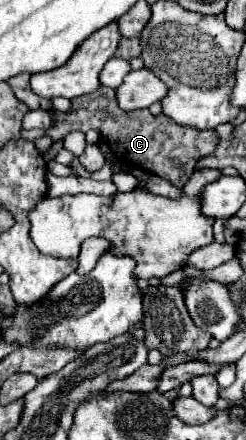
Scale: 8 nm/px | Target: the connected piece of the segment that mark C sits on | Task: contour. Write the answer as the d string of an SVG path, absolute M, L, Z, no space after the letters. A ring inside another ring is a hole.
M98 87L90 95L76 97L72 101L72 113L56 113L56 125L46 131L52 141L64 139L70 131L100 131L108 139L108 147L114 157L122 163L158 175L178 189L184 187L188 177L194 171L194 165L200 157L212 153L218 145L218 133L212 129L192 129L186 125L176 125L166 115L152 115L148 109L140 111L122 111L116 103L116 91L108 87Z

